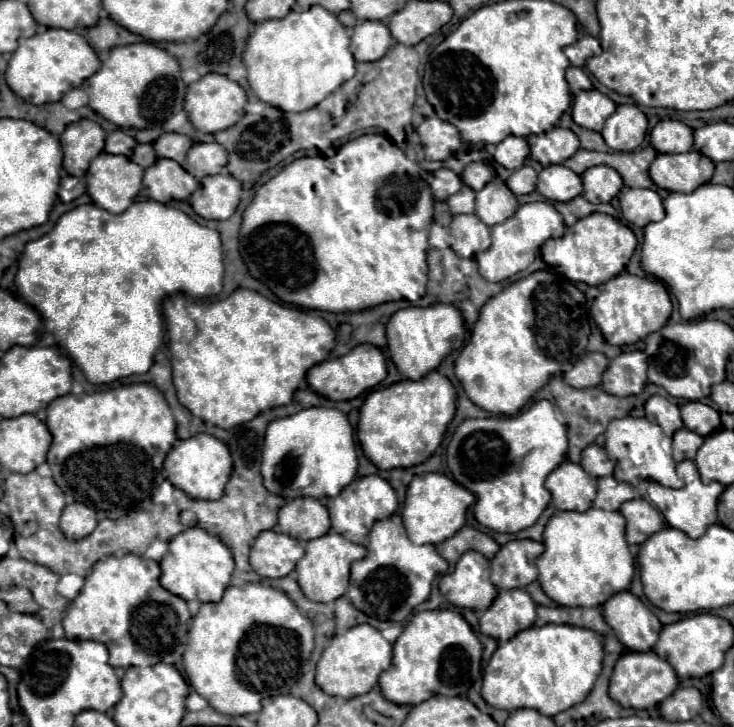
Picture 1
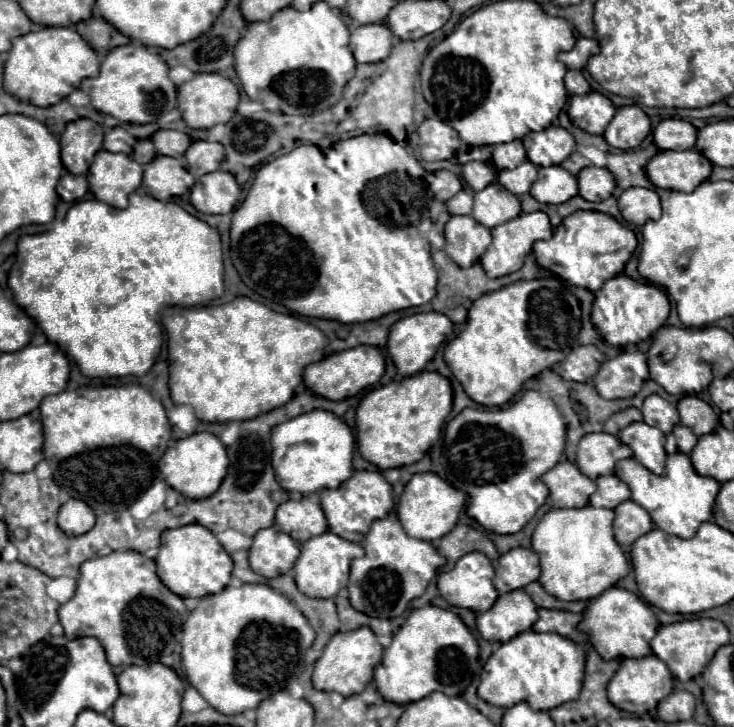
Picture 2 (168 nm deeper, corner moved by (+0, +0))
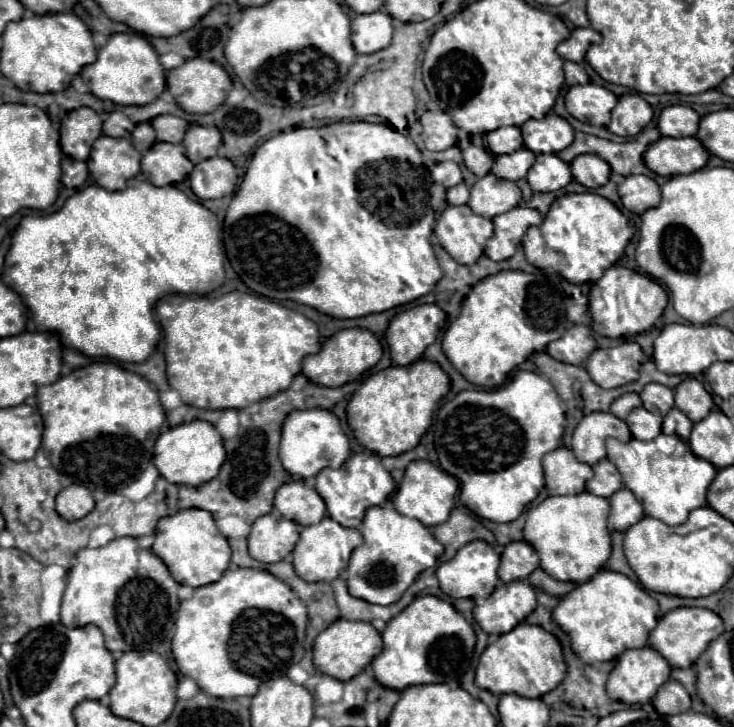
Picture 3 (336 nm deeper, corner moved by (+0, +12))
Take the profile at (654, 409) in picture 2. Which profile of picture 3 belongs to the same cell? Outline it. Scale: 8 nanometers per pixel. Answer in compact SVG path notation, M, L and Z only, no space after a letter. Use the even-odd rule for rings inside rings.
M646 384L640 392L642 406L648 412L656 412L658 416L666 416L670 408L674 408L674 392L662 384Z

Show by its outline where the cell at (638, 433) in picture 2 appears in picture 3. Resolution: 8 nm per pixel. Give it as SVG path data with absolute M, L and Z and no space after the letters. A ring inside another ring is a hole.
M634 408L626 418L626 424L634 438L638 440L654 440L662 432L662 418L648 412L646 408Z

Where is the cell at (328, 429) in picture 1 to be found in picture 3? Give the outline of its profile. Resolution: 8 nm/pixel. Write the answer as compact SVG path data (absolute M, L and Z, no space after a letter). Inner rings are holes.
M296 410L288 414L282 426L282 440L280 440L280 460L284 468L300 476L302 480L316 476L324 468L336 468L336 464L344 464L350 456L350 442L342 432L340 420L330 410Z

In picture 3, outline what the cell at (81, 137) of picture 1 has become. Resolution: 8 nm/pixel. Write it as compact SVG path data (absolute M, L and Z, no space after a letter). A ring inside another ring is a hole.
M76 108L68 112L60 126L62 152L76 158L88 160L92 142L102 134L102 118L92 108Z

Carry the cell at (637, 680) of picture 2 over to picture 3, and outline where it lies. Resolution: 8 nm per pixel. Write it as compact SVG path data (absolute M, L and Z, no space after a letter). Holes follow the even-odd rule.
M650 646L638 650L626 650L618 656L614 670L608 676L606 690L612 700L620 700L626 704L646 704L654 698L656 690L670 678L670 664Z

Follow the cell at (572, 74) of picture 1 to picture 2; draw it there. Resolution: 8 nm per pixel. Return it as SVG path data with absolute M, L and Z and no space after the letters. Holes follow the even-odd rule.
M568 70L564 76L564 84L568 88L570 94L588 94L590 92L590 84L586 82L584 74L580 70Z

